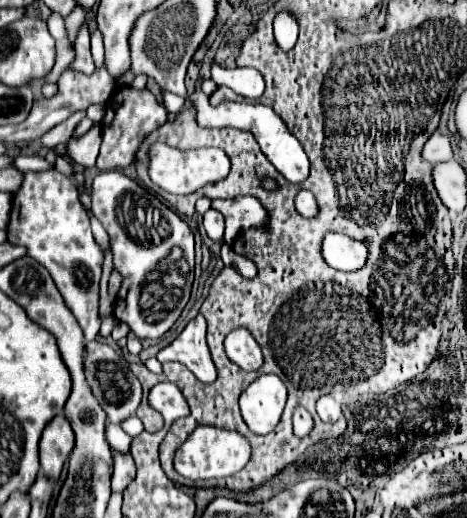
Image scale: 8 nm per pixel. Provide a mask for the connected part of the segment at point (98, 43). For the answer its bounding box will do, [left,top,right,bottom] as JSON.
[91,31,105,67]

